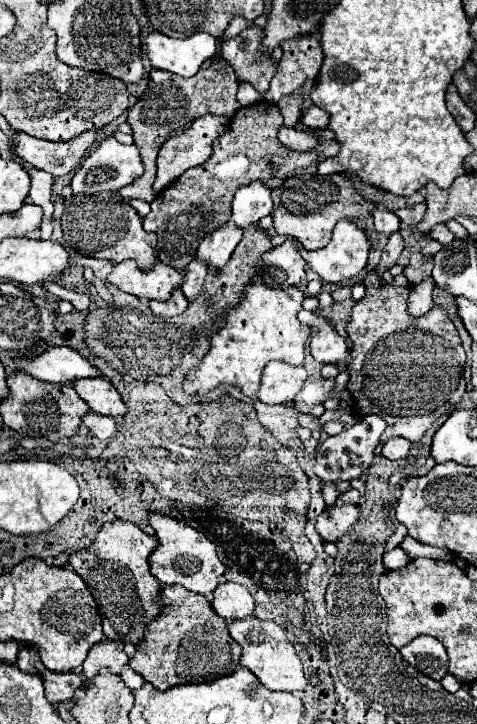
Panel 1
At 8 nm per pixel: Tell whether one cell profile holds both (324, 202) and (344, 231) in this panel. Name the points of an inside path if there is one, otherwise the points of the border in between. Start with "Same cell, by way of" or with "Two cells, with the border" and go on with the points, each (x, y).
Two cells, with the border (296, 241), (301, 242), (303, 248), (308, 251), (323, 249), (330, 242), (333, 230), (340, 219), (351, 219), (364, 229)

